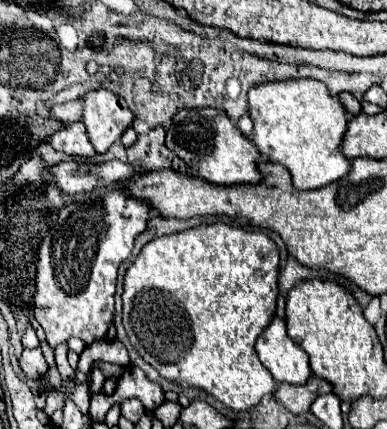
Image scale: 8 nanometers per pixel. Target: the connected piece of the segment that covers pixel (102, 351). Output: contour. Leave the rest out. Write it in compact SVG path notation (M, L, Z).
M96 340L96 344L86 346L86 350L80 354L78 360L78 368L84 374L90 374L90 368L94 362L104 360L104 362L112 362L118 366L128 366L130 358L128 358L128 350L120 340Z

